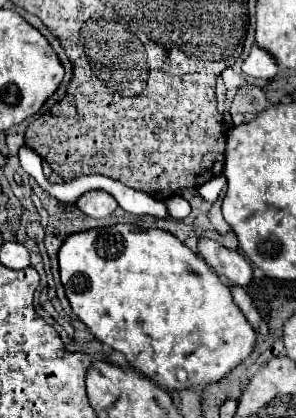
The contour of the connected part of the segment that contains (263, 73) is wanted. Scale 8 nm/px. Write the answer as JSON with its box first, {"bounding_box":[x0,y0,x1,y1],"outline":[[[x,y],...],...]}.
{"bounding_box":[242,47,278,79],"outline":[[[252,47],[248,59],[242,63],[242,71],[250,77],[260,77],[260,79],[272,79],[278,73],[276,61],[260,47]]]}

